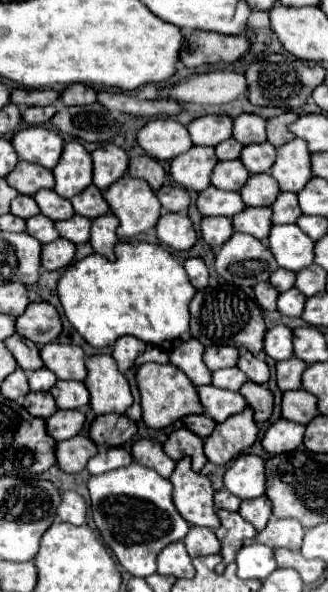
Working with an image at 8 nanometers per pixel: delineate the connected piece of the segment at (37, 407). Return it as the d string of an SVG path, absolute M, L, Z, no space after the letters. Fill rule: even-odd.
M30 391L26 395L26 403L24 407L34 415L34 417L42 417L42 419L48 419L50 415L54 415L58 411L56 407L56 401L50 393L36 393L36 391Z

